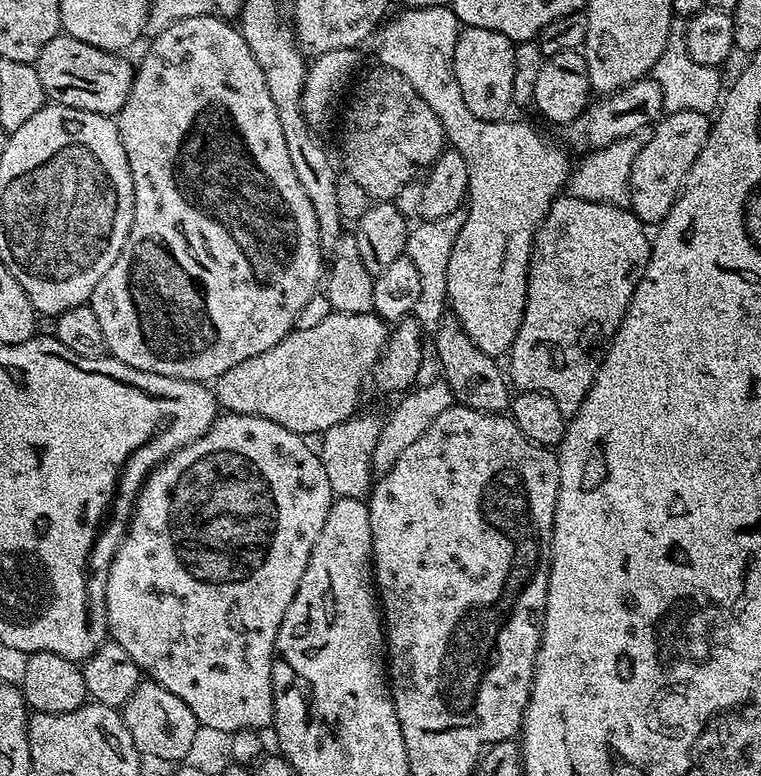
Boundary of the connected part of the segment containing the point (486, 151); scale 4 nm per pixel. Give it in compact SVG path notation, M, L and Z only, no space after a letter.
M451 7L404 8L394 16L375 33L376 56L380 59L377 61L385 68L398 70L398 74L402 74L402 78L406 78L406 82L418 90L422 102L426 102L426 106L438 114L438 122L442 122L444 138L451 151L466 158L466 222L462 230L458 230L458 238L450 250L450 266L446 266L450 312L460 319L478 350L500 358L503 352L505 355L511 349L522 326L522 314L528 297L528 263L532 257L532 243L545 214L568 183L569 153L559 143L547 144L528 124L515 124L512 118L486 121L474 118L474 114L466 110L462 90L456 88L456 75L452 69L454 46L462 25Z

